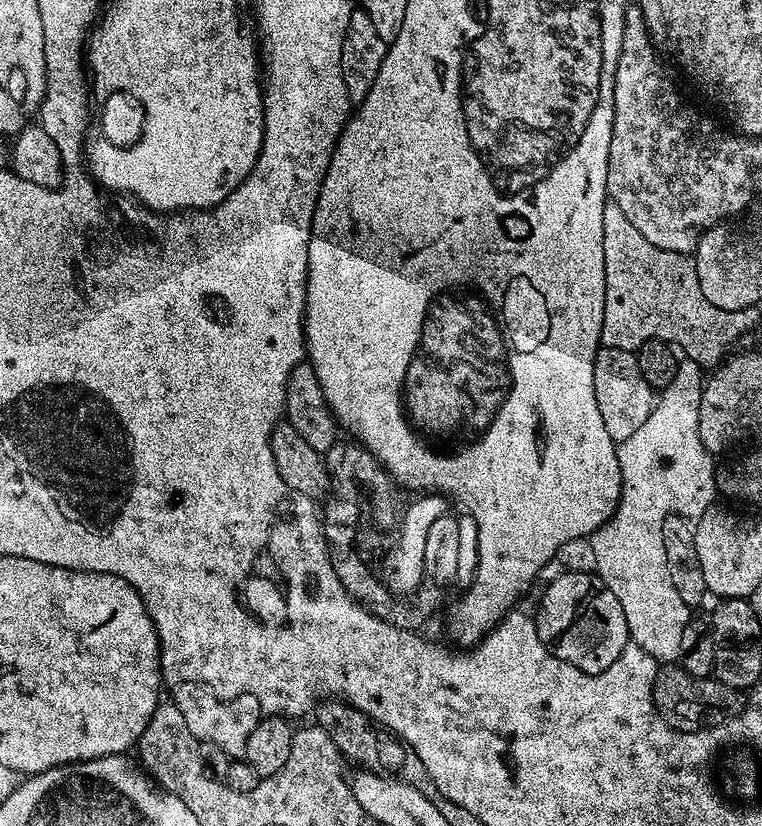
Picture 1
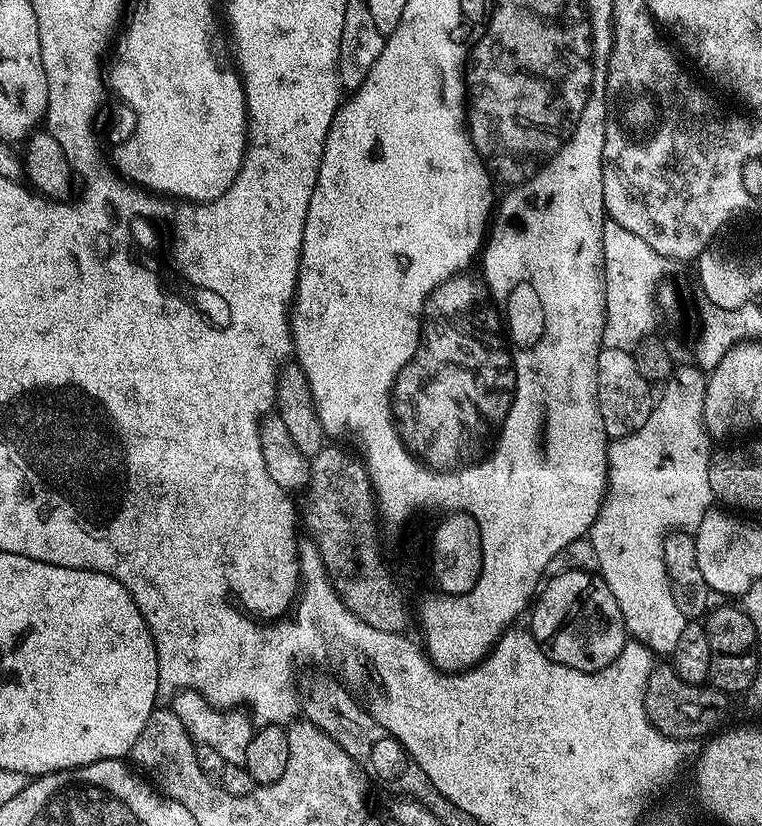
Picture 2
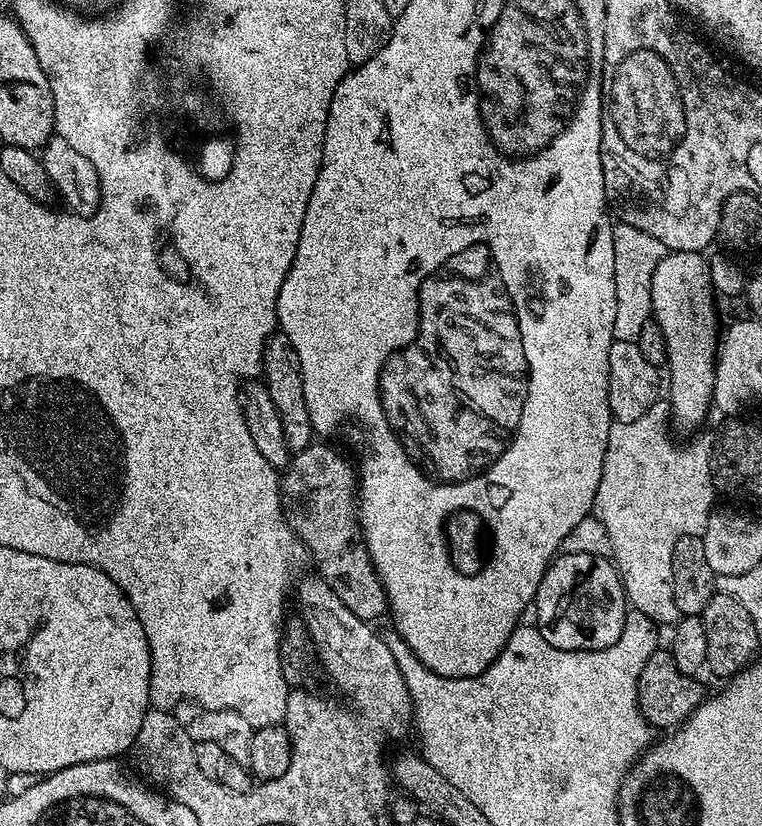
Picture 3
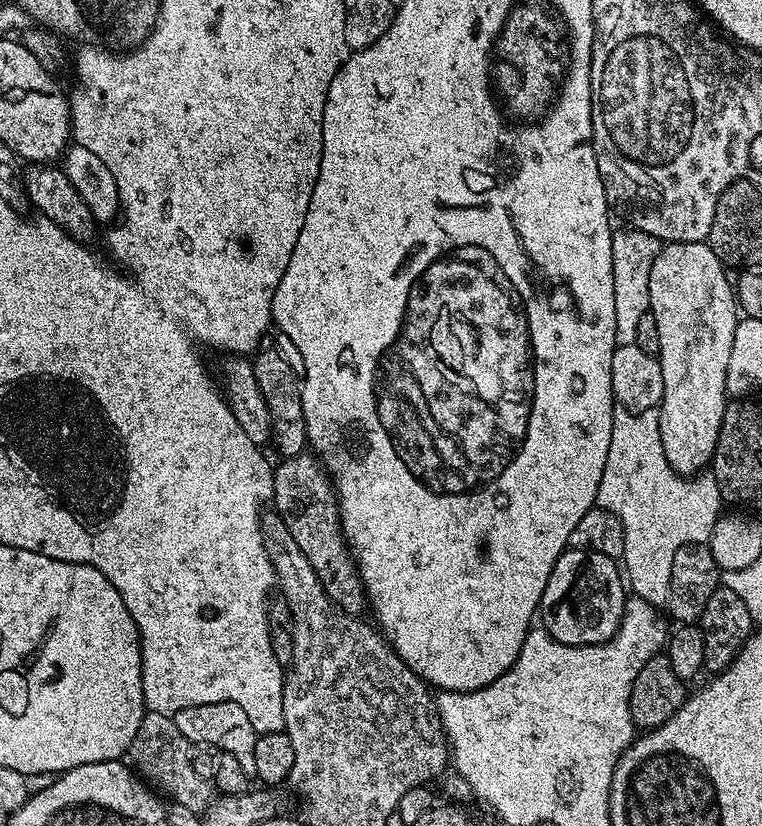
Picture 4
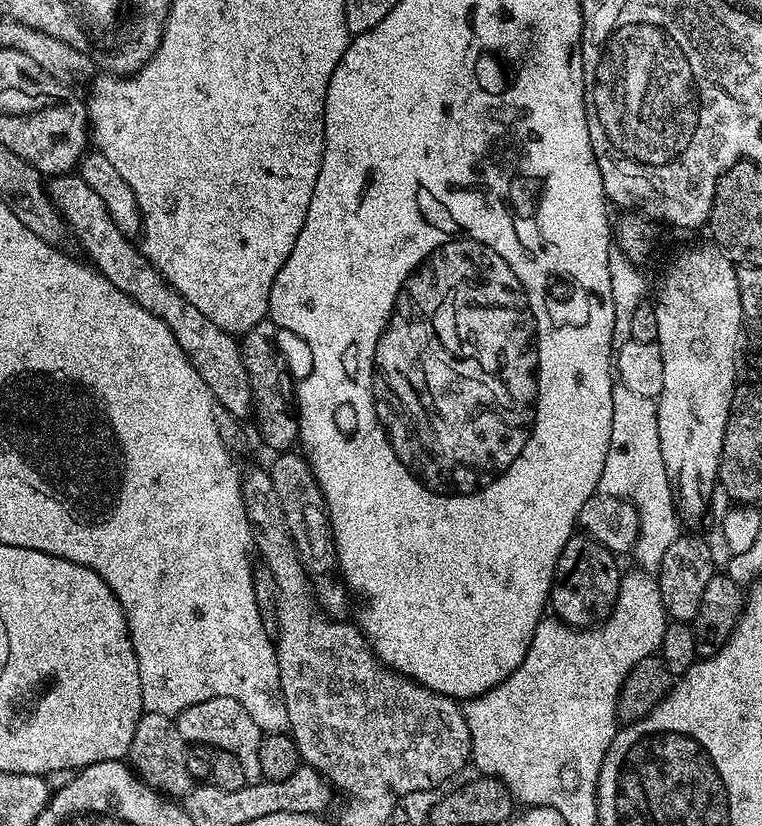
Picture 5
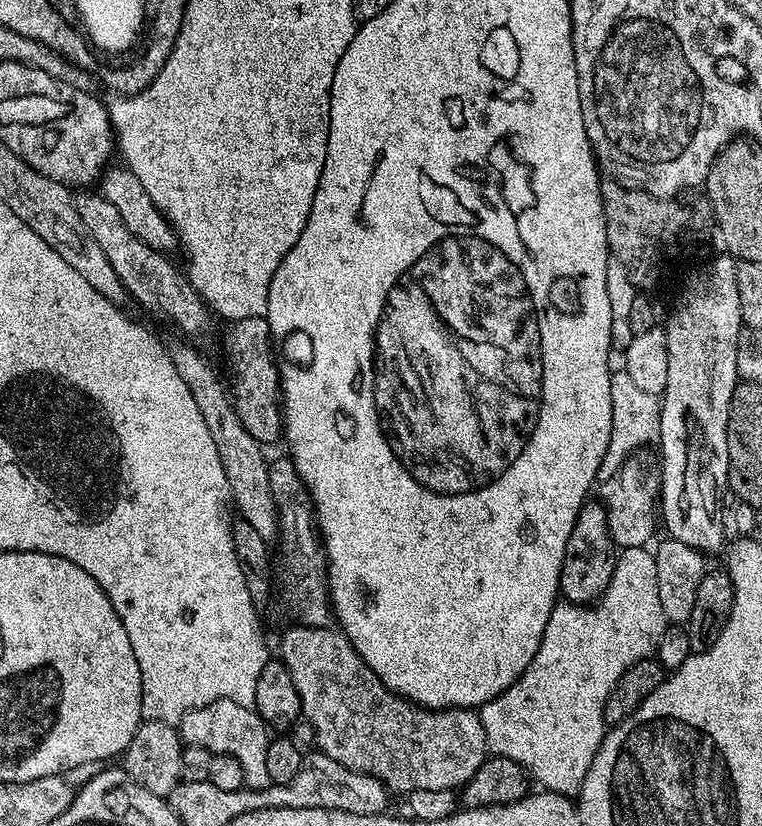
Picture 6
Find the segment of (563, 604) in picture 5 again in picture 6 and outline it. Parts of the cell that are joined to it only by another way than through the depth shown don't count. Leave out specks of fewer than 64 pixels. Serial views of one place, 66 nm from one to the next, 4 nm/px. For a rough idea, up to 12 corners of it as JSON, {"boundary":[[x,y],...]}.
{"boundary":[[586,502],[566,542],[565,601],[589,605],[610,586],[618,549],[608,509]]}

